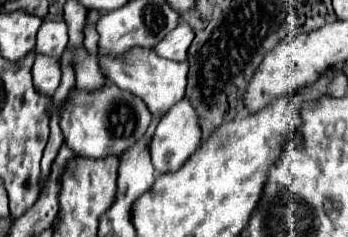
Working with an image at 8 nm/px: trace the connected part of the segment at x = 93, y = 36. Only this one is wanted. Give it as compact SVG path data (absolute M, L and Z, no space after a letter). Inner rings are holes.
M88 25L86 27L86 39L84 39L84 47L90 55L96 55L98 53L98 33L96 33L96 27L94 25Z

